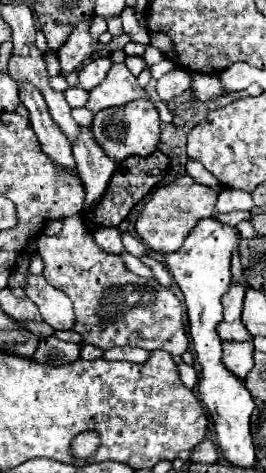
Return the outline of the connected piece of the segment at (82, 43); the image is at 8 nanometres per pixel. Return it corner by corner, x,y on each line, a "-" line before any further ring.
89,21
79,23
73,29
71,37
67,39
67,43
57,51
59,63
61,63
61,75
65,77
65,75
73,73
83,61
87,61
95,52
109,54
117,50
122,50
129,39
131,37
127,33
123,33
121,37
113,38
110,43
102,44
89,37

